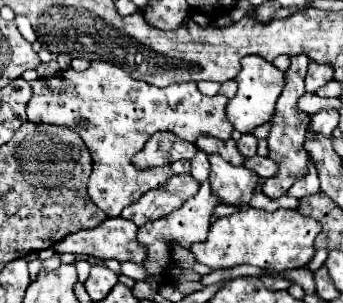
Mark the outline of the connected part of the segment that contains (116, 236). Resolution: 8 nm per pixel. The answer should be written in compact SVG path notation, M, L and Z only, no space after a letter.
M106 218L100 226L90 228L90 230L80 230L76 234L68 234L64 240L56 242L54 250L64 254L64 252L76 252L82 256L92 256L92 258L102 258L102 260L118 260L118 262L134 262L134 264L144 264L148 258L146 246L140 246L136 242L136 232L138 226L134 222L128 222L124 218Z

